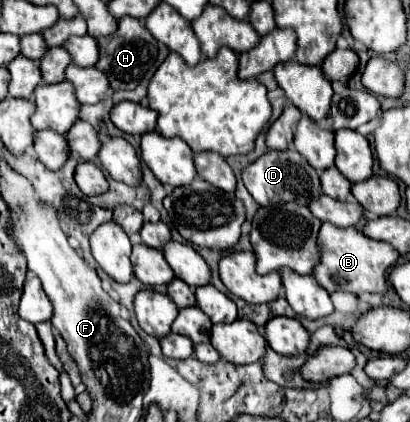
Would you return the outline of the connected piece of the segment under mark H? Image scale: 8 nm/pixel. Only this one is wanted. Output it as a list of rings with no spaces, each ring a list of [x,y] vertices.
[[[121,17],[119,27],[117,27],[117,31],[113,35],[95,37],[95,39],[97,39],[97,45],[99,45],[99,61],[97,61],[95,67],[101,73],[105,73],[111,89],[115,89],[115,91],[119,91],[119,89],[135,89],[139,85],[139,81],[143,79],[143,75],[155,65],[157,41],[145,29],[141,19]]]

